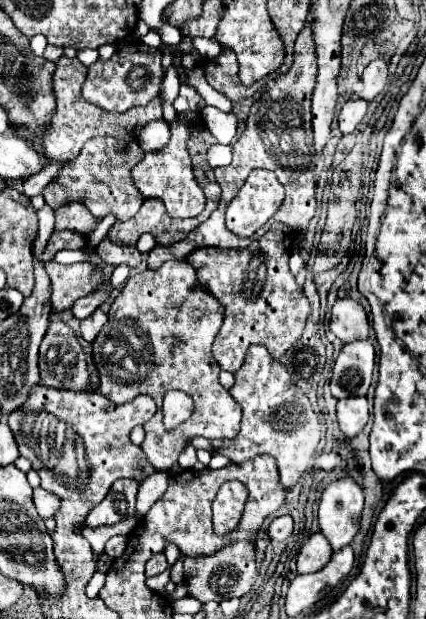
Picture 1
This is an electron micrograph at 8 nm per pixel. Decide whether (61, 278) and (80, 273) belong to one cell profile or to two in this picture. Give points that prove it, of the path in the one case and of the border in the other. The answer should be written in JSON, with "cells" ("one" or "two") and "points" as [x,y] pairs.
{"cells":"one","points":[[70,274]]}

